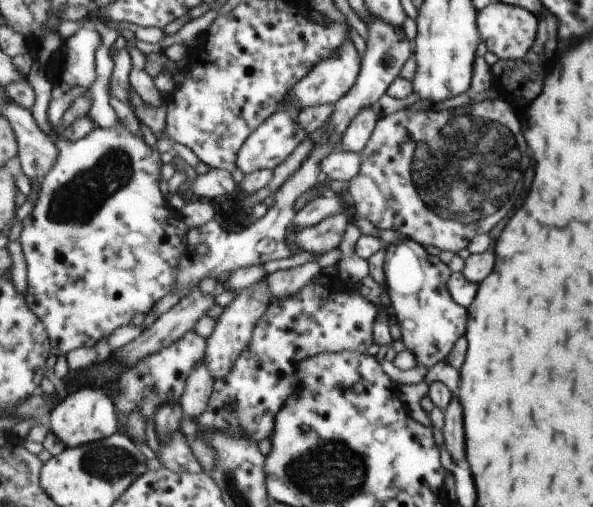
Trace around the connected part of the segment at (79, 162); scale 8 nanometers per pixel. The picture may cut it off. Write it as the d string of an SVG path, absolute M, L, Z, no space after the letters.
M120 122L117 129L103 129L97 126L86 137L75 142L67 140L56 141L60 150L60 155L56 165L50 170L50 173L43 177L41 188L39 189L39 198L35 203L33 212L23 219L23 230L19 237L23 245L25 263L27 268L28 286L24 294L27 304L36 312L41 320L45 323L51 344L57 347L62 354L78 349L78 347L92 347L100 339L110 337L118 327L133 323L134 316L137 313L147 314L153 311L155 305L166 295L171 294L177 286L177 278L181 270L181 256L192 255L194 247L188 244L188 231L182 233L182 223L172 223L178 221L174 211L168 207L166 197L162 195L160 186L164 176L162 159L160 154L150 143L146 143L140 137L132 135L126 127Z

